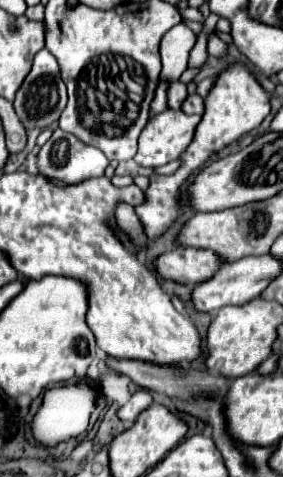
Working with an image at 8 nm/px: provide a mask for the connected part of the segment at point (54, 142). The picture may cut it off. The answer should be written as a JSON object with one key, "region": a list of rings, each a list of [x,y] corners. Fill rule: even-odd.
{"region":[[[56,129],[38,155],[38,169],[50,179],[76,185],[88,177],[102,177],[108,159],[100,149],[82,143],[76,135]]]}

